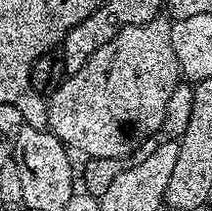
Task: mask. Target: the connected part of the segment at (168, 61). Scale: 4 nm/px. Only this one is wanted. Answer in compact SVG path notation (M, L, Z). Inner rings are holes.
M160 16L149 20L149 24L137 24L121 28L109 44L101 44L93 56L76 74L67 74L66 78L46 99L47 125L51 133L63 141L63 145L72 151L80 150L87 158L122 158L135 154L142 142L146 143L156 134L167 115L169 96L181 80L181 71L177 52L173 50L171 22Z

